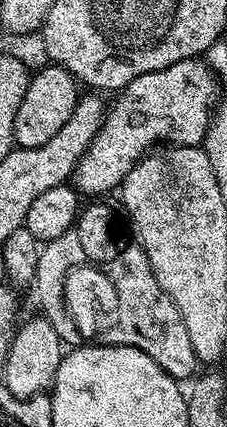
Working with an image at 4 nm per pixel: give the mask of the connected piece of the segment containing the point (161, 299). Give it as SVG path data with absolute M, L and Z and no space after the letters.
M150 280L150 294L114 294L116 298L116 312L114 318L108 326L100 328L100 332L96 332L93 341L101 344L103 340L108 340L108 346L131 346L140 352L144 352L148 356L152 356L152 360L156 360L156 364L160 364L160 368L164 368L164 372L168 372L175 380L193 379L199 373L200 363L196 352L192 352L192 340L188 340L188 328L184 328L184 320L180 316L180 312L176 308L176 304L172 299L163 292L160 284L152 284Z

